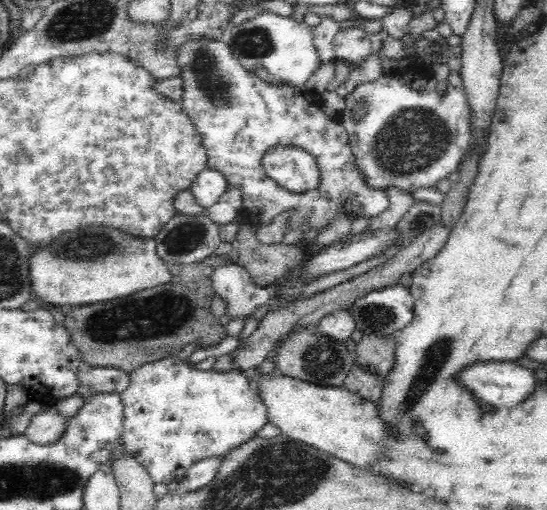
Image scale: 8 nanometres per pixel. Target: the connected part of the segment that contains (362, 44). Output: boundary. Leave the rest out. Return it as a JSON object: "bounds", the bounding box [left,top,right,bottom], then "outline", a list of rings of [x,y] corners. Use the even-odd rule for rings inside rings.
{"bounds":[332,26,373,66],"outline":[[[355,26],[339,29],[332,41],[336,60],[344,59],[350,66],[356,66],[373,51],[370,33]]]}

